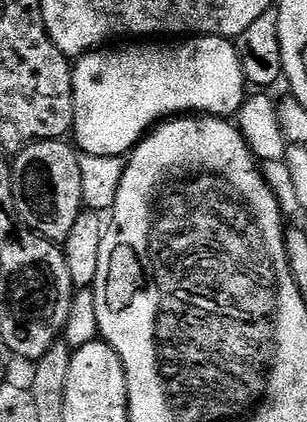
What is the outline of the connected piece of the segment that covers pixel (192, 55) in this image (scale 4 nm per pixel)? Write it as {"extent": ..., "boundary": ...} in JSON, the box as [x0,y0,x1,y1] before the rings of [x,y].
{"extent":[72,34,246,158],"boundary":[[[206,34],[188,36],[183,40],[136,40],[131,44],[133,46],[116,44],[111,48],[97,48],[75,59],[72,128],[77,142],[75,145],[83,153],[119,158],[131,152],[161,120],[173,116],[236,116],[239,113],[246,99],[246,83],[235,41]]]}

